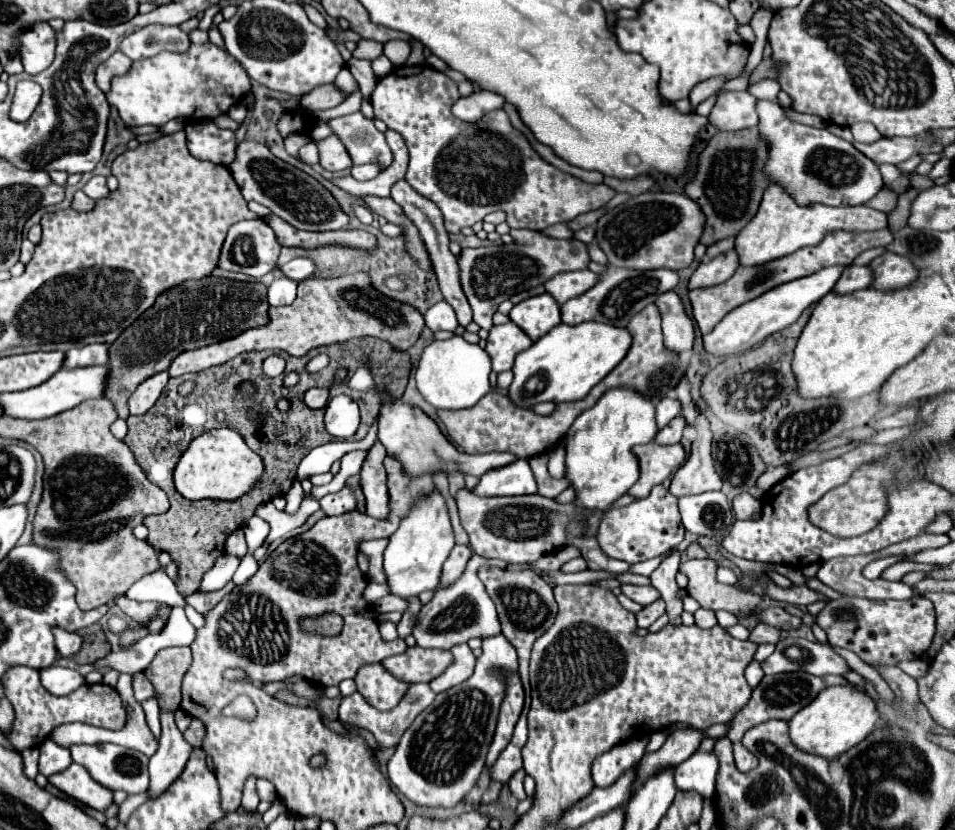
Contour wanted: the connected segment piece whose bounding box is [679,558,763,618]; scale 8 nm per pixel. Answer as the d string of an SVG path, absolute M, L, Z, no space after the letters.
M711 558L703 560L687 560L679 566L679 572L689 578L687 594L695 598L701 608L709 610L727 610L739 618L751 616L759 610L759 604L763 602L761 594L743 592L735 586L717 582L717 562Z

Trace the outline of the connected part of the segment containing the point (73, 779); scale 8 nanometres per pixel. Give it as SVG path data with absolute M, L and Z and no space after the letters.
M71 764L63 772L53 774L49 778L49 782L55 788L59 788L61 792L65 792L67 796L71 796L77 802L81 802L85 806L91 806L95 810L105 810L113 802L113 790L95 782L89 776L89 772L79 764Z

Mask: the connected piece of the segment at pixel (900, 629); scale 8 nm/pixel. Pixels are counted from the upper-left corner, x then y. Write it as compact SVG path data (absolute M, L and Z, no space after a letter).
M843 596L825 606L825 610L817 616L817 624L827 632L831 646L851 650L865 664L873 668L883 668L883 666L897 666L903 660L915 660L927 652L935 636L935 610L933 604L923 596L915 596L911 598L911 602L871 602L867 598Z

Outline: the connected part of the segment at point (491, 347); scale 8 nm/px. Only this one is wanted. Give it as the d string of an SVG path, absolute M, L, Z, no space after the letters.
M507 322L503 326L493 326L489 330L487 338L487 354L493 360L493 372L503 372L513 368L513 360L519 352L527 350L533 342L527 338L527 334L517 328L513 322Z

